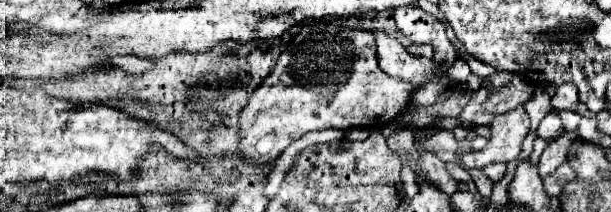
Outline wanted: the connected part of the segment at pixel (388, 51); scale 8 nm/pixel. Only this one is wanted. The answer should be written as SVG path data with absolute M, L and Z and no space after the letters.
M374 30L374 38L376 38L376 46L378 46L378 50L376 50L378 64L386 74L410 82L414 90L422 88L424 84L428 84L428 80L432 80L432 76L434 76L432 60L412 56L396 38L388 36L382 30Z

